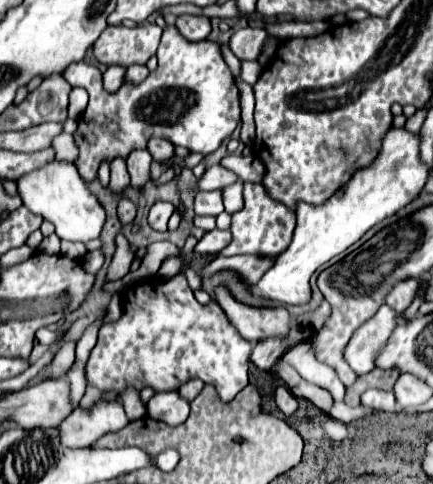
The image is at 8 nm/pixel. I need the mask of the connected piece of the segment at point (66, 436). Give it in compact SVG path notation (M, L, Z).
M99 400L91 408L77 408L59 424L61 442L69 448L91 448L103 434L119 432L129 418L119 400Z

